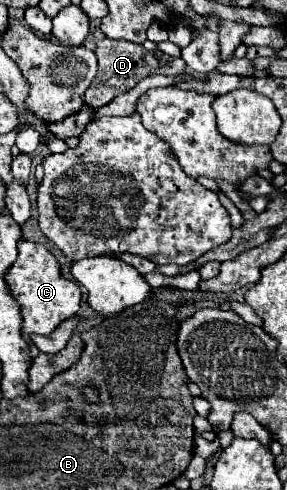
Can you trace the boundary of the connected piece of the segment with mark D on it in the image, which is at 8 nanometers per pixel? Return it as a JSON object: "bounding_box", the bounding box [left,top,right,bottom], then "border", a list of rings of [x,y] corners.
{"bounding_box":[85,37,187,107],"border":[[[109,37],[101,39],[97,43],[97,49],[95,49],[95,55],[99,59],[99,71],[95,75],[95,81],[89,85],[87,93],[85,93],[85,103],[91,105],[91,107],[103,107],[107,105],[113,97],[129,91],[131,87],[135,87],[141,79],[145,79],[147,75],[153,75],[153,73],[163,73],[163,75],[179,75],[187,69],[185,61],[181,57],[169,57],[167,55],[167,63],[161,63],[163,61],[163,53],[159,51],[147,51],[143,45],[135,45],[131,41],[113,41]]]}

